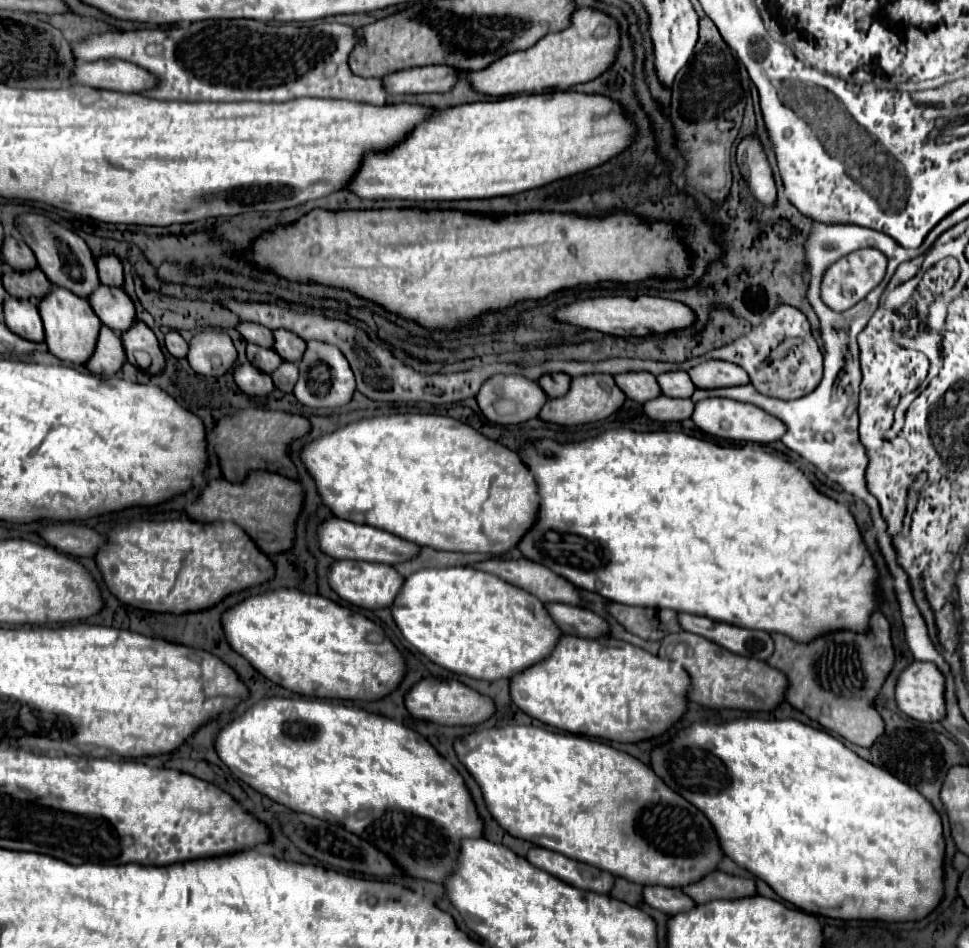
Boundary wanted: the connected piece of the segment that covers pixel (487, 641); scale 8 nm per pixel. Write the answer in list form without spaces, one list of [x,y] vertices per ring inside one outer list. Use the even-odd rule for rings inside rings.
[[[469,566],[443,568],[443,570],[427,568],[411,574],[405,580],[403,590],[397,596],[395,604],[391,606],[391,612],[407,642],[411,642],[429,660],[451,672],[465,674],[477,680],[489,680],[489,682],[501,678],[511,680],[515,674],[545,660],[557,646],[559,638],[563,636],[563,632],[555,626],[553,618],[549,616],[545,604],[537,600],[537,596],[513,584],[507,584],[505,580],[493,574]]]

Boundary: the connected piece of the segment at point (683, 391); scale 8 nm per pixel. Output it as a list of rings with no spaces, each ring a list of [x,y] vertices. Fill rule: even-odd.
[[[683,370],[661,374],[657,376],[657,382],[663,394],[671,398],[691,398],[691,394],[695,392],[695,384],[689,380],[689,374]]]

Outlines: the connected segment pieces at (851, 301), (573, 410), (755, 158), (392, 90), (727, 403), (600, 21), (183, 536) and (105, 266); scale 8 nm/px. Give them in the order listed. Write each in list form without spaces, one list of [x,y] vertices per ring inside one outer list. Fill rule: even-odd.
[[[865,248],[865,250],[857,250],[841,260],[837,260],[827,272],[825,272],[825,278],[823,278],[823,284],[821,284],[821,298],[823,302],[837,310],[837,312],[843,312],[851,306],[855,306],[859,300],[863,300],[867,296],[869,290],[873,290],[885,276],[885,268],[887,268],[887,258],[879,252],[879,250],[873,250],[873,248]]]
[[[589,374],[589,376],[577,376],[571,380],[571,388],[561,398],[547,398],[543,410],[539,412],[539,418],[543,422],[559,424],[559,426],[579,426],[597,422],[603,418],[609,418],[615,414],[625,402],[625,394],[617,388],[611,374]]]
[[[749,134],[739,142],[737,166],[743,174],[743,178],[747,180],[747,184],[751,186],[755,198],[765,206],[771,206],[777,198],[775,180],[773,180],[773,172],[771,172],[767,154],[765,154],[763,144],[757,134]]]
[[[423,66],[395,72],[383,78],[389,94],[421,94],[421,92],[449,92],[461,72],[449,66]]]
[[[705,398],[699,404],[695,404],[695,412],[691,420],[701,428],[703,432],[717,436],[717,438],[727,438],[727,440],[737,440],[737,442],[759,442],[759,444],[769,444],[781,440],[785,434],[785,424],[777,420],[775,416],[767,414],[765,410],[753,406],[753,404],[743,404],[737,400],[729,398]]]
[[[581,8],[573,14],[569,28],[543,36],[531,48],[507,54],[485,70],[469,72],[469,80],[475,90],[491,96],[569,90],[575,88],[577,84],[595,80],[597,76],[607,72],[617,60],[619,44],[621,44],[621,32],[615,18],[595,8]]]
[[[169,520],[119,526],[109,534],[107,544],[97,552],[95,560],[105,584],[121,602],[149,612],[201,612],[223,602],[229,594],[259,586],[275,578],[275,564],[257,548],[253,538],[233,522],[201,524],[191,520]]]
[[[101,256],[101,258],[97,258],[97,270],[99,270],[101,284],[123,288],[123,284],[125,284],[123,266],[121,266],[117,256]]]

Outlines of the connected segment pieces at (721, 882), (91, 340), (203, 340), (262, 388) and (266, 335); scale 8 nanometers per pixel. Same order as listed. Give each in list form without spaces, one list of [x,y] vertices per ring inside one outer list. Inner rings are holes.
[[[713,872],[705,876],[701,882],[685,886],[683,890],[697,904],[705,904],[709,900],[735,900],[735,898],[745,898],[745,896],[757,896],[755,880],[729,876],[725,872]]]
[[[51,286],[45,300],[41,300],[39,304],[39,314],[45,326],[45,342],[49,346],[49,352],[63,362],[85,364],[85,360],[89,360],[89,356],[93,354],[97,332],[101,330],[101,320],[93,312],[89,300],[83,300],[65,288]]]
[[[199,332],[189,344],[187,360],[197,374],[223,376],[235,364],[237,350],[225,332]]]
[[[243,364],[235,370],[235,382],[241,388],[241,392],[245,392],[247,396],[267,396],[273,392],[273,380],[269,374],[257,372],[257,368],[253,368],[251,364]]]
[[[241,322],[239,328],[241,336],[251,342],[251,344],[257,344],[257,346],[263,346],[263,348],[273,348],[275,340],[273,340],[273,332],[265,326],[259,326],[259,324],[249,324],[249,322]]]

